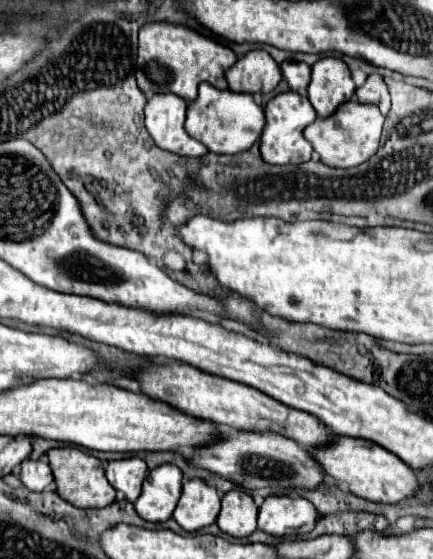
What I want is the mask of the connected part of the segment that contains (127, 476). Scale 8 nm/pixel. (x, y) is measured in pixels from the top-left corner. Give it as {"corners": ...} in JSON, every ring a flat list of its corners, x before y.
{"corners":[[139,456,123,458,123,460,111,460,105,468,109,484,123,492,129,502,135,502,141,494,141,484,147,476,147,464]]}

